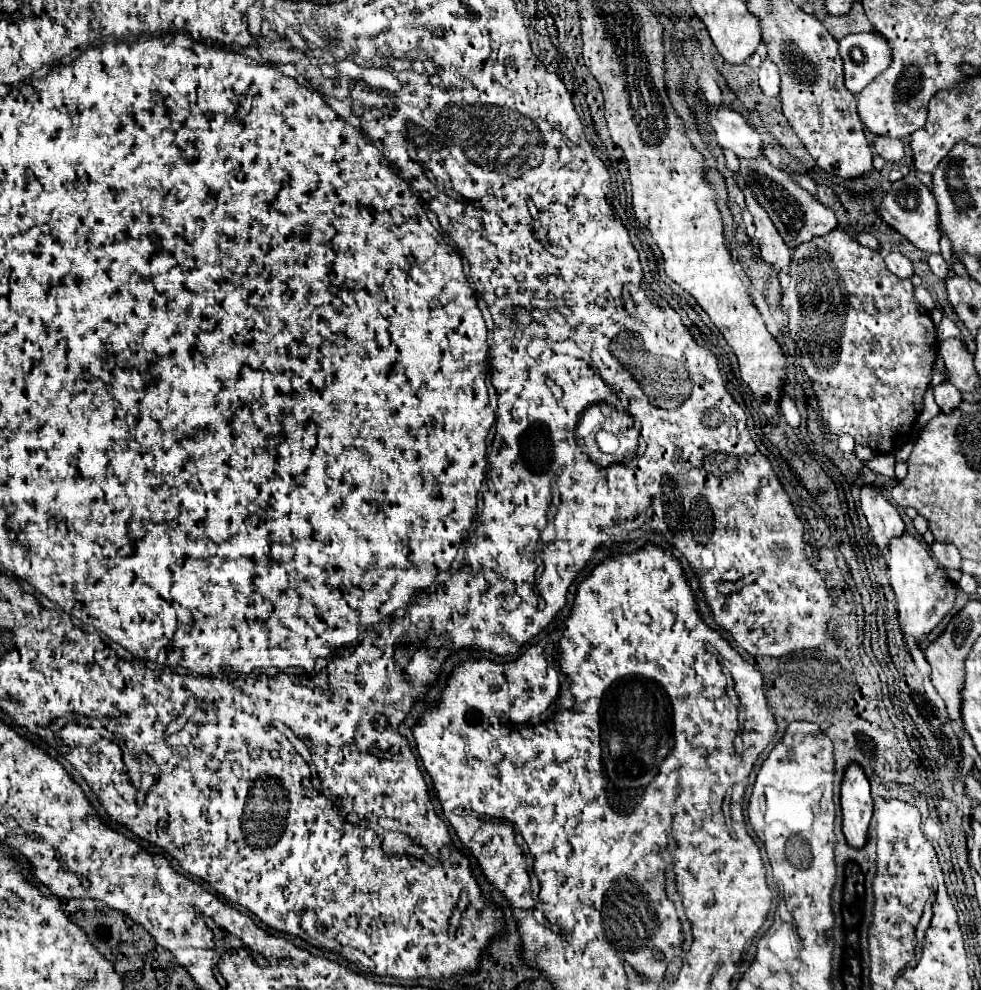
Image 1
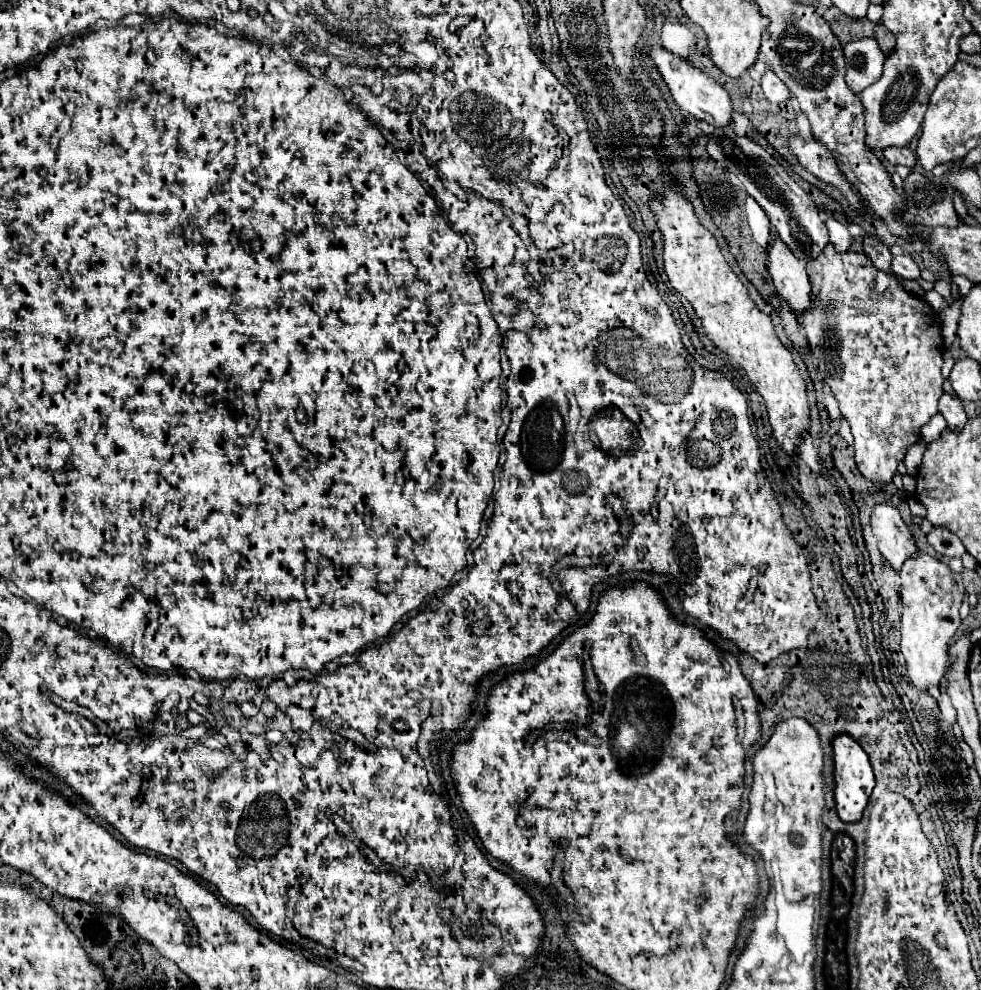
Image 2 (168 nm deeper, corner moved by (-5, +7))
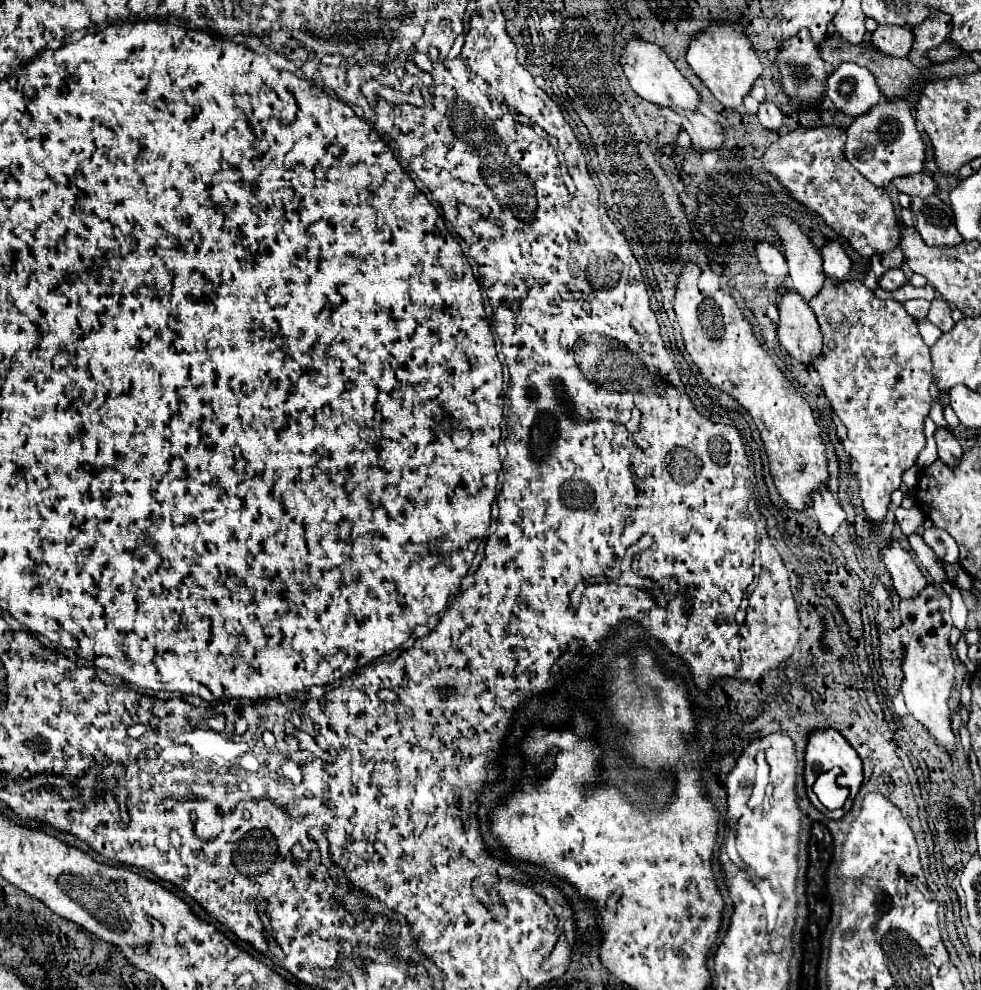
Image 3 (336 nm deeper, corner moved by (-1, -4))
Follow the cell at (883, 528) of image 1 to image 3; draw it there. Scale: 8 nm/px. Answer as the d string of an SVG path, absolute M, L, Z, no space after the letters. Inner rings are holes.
M890 541L890 547L882 549L882 561L888 567L892 581L894 581L894 589L898 593L900 599L910 599L916 597L928 583L926 577L922 575L922 571L918 569L918 565L912 561L910 553L904 551L898 541Z

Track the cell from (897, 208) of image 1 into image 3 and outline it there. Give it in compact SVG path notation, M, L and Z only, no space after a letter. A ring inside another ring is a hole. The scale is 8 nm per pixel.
M914 197L912 213L916 217L916 231L930 247L956 247L964 241L954 225L954 213L950 205L938 197Z

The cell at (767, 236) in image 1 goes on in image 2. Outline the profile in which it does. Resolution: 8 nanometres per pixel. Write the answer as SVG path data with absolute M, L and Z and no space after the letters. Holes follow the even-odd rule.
M772 236L768 244L768 258L768 272L778 294L786 300L794 314L802 314L810 306L810 282L804 270L806 262L796 258L780 236Z

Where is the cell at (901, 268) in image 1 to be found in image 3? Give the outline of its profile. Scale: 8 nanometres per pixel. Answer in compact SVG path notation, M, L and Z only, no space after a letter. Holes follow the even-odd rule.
M888 269L880 279L880 287L884 291L894 291L894 289L902 287L904 283L906 283L906 277L904 277L902 269Z

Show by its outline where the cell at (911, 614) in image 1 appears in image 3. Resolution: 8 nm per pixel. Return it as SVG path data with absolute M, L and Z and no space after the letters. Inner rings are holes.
M928 585L918 597L910 601L900 601L900 617L904 629L910 635L910 643L906 647L902 661L904 671L902 693L906 707L912 713L912 717L930 731L930 735L944 751L954 753L956 737L950 727L950 707L948 707L948 697L954 687L954 673L956 673L948 641L952 629L950 597L940 587Z

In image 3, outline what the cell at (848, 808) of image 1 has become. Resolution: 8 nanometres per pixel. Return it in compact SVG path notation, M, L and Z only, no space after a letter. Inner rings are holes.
M816 729L816 731L812 731L812 733L808 735L808 745L806 745L806 753L804 753L804 781L806 781L806 791L808 791L808 799L812 801L812 805L814 805L818 811L822 811L826 817L830 817L830 819L840 819L840 817L844 817L844 815L850 811L852 799L856 797L856 793L858 793L860 785L862 785L862 761L860 761L860 757L858 757L858 753L854 753L854 747L852 747L838 731L834 731L834 729ZM832 767L840 767L840 769L842 769L842 775L838 775L836 783L838 783L840 787L848 787L848 789L850 789L850 795L848 795L844 807L842 807L842 809L836 809L836 811L828 811L826 807L822 807L820 801L812 801L812 799L816 799L814 793L812 793L812 783L814 783L814 779L816 779L820 773L824 773L824 771L828 771L828 769L832 769Z

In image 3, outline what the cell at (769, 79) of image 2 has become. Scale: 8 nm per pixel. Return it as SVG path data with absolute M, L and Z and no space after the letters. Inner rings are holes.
M766 101L760 105L760 111L758 111L758 119L760 123L770 129L770 131L778 131L782 127L782 121L784 121L784 113L780 111L778 105L774 105L772 101Z

